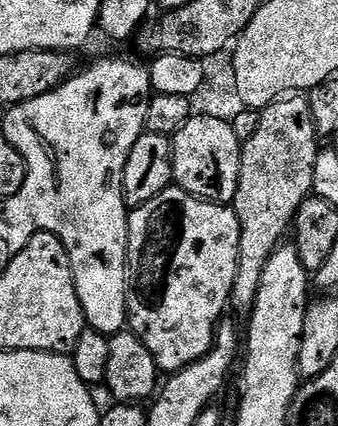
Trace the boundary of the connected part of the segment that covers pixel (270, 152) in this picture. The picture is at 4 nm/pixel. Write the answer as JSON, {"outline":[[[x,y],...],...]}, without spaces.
{"outline":[[[297,93],[292,97],[282,97],[264,108],[258,129],[241,144],[239,189],[231,204],[241,226],[231,307],[243,317],[253,314],[267,263],[282,246],[284,239],[281,238],[290,234],[299,205],[303,205],[313,190],[313,170],[319,150],[317,139],[319,132],[309,100],[304,94]]]}

